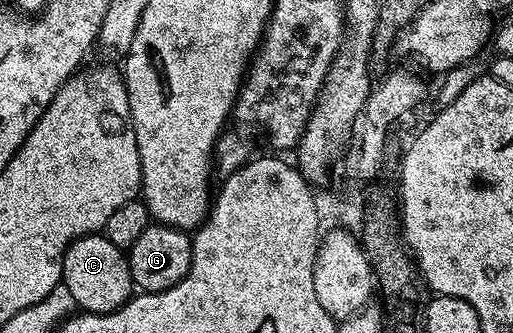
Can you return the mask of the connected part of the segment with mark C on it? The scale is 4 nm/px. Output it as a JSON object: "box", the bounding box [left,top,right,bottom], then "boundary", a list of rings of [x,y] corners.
{"box":[62,233,134,314],"boundary":[[[103,233],[75,238],[64,254],[62,283],[70,290],[75,305],[89,314],[109,314],[127,304],[133,297],[134,287],[125,251],[120,250]]]}

